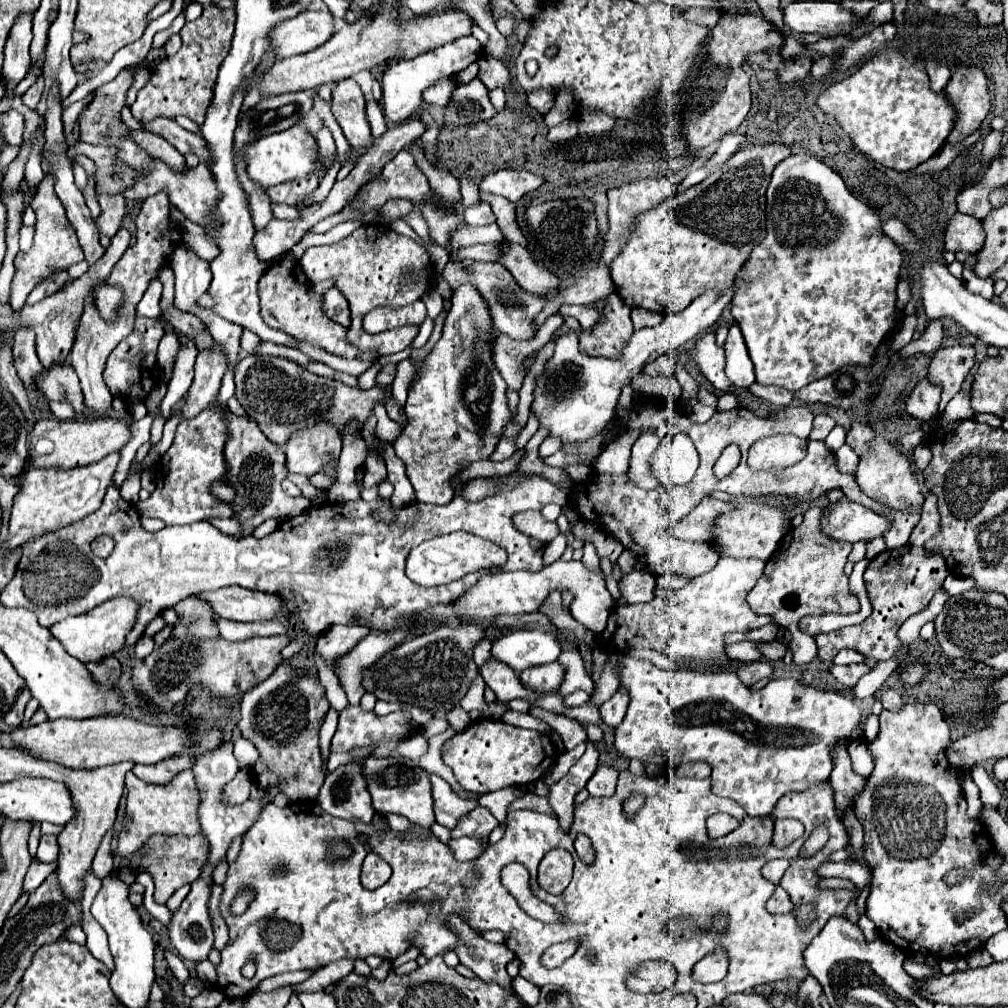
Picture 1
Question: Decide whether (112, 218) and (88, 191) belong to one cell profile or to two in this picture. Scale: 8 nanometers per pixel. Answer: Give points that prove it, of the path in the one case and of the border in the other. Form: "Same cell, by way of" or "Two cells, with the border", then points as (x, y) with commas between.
Two cells, with the border (95, 221), (100, 216), (100, 212), (102, 212), (102, 208), (100, 208), (100, 204), (96, 200), (96, 191), (94, 190), (94, 186), (97, 185)

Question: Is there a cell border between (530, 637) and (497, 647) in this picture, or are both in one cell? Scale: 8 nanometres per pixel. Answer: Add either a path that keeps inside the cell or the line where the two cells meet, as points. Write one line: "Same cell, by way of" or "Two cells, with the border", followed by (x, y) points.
Same cell, by way of (513, 647)

